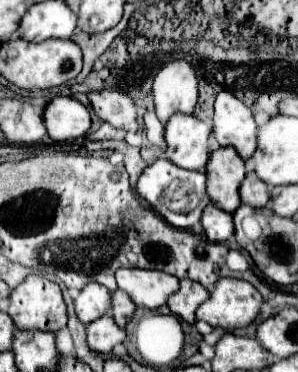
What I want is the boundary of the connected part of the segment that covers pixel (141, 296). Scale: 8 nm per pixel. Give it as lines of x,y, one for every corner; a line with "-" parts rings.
120,268
116,272
116,282
120,290
130,294
136,306
150,310
166,306
168,298
178,292
180,284
180,280
172,274
142,268

